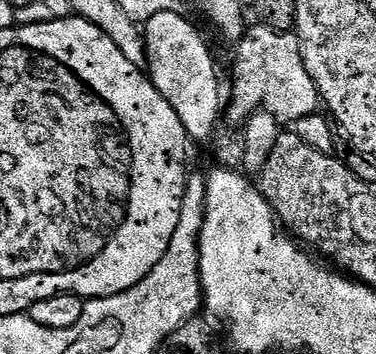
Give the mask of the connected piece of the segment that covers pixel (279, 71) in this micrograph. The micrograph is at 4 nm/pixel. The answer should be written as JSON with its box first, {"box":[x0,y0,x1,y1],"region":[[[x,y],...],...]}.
{"box":[229,23,321,125],"region":[[[257,23],[246,30],[236,49],[236,63],[233,69],[235,83],[229,109],[231,122],[238,123],[238,125],[244,124],[252,113],[264,109],[273,114],[279,124],[293,125],[296,121],[312,115],[318,110],[321,103],[319,93],[312,77],[305,69],[304,60],[301,59],[299,38],[295,36],[294,32],[277,33],[271,28]]]}

